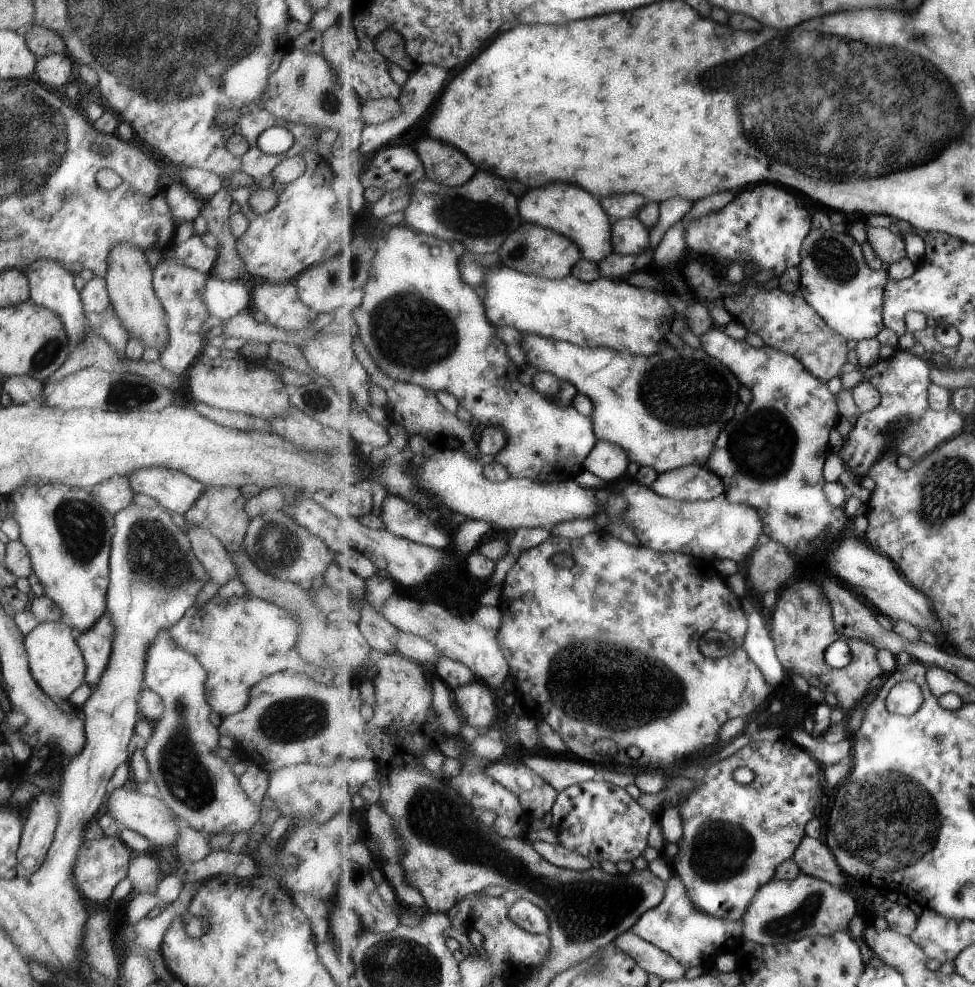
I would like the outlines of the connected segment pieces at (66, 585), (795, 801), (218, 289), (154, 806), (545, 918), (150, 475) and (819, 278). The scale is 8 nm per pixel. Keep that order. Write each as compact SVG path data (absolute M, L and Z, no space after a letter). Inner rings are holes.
M58 482L23 487L10 495L8 500L16 505L13 519L20 525L19 540L28 550L33 574L40 580L45 596L59 607L62 617L72 624L74 631L90 631L107 612L109 557L115 534L113 515L98 504L90 490L68 487Z
M786 735L776 742L752 740L736 754L713 763L708 769L700 764L686 766L682 774L675 776L701 783L701 788L680 806L685 816L685 836L678 844L679 853L671 862L673 871L686 884L699 910L721 920L739 922L761 887L777 878L784 862L794 859L807 838L806 828L816 817L818 798L821 798L822 787L826 785L824 768L810 755ZM740 767L748 767L755 772L752 783L742 785L736 782L734 772Z
M211 274L207 278L203 300L209 312L226 322L252 306L252 294L246 284L220 279Z
M131 785L115 789L106 799L103 812L108 814L120 826L138 832L153 845L160 848L170 848L178 839L179 826L174 814L160 800L140 791L136 791Z
M519 899L511 906L510 919L530 933L551 935L550 918L540 906L529 899Z
M163 467L141 469L128 478L134 494L142 493L153 498L178 519L193 508L205 490L204 485L190 476Z
M814 228L803 246L804 261L801 271L802 294L806 301L833 327L848 340L862 343L865 339L878 337L886 327L885 293L891 277L886 268L875 270L866 257L863 245L849 233Z

